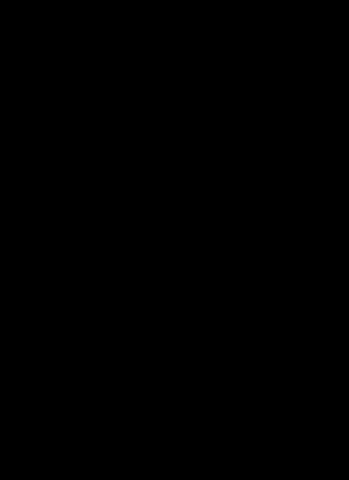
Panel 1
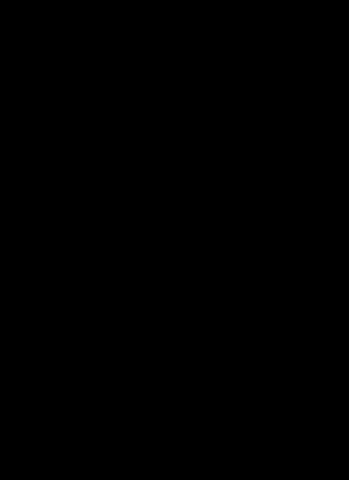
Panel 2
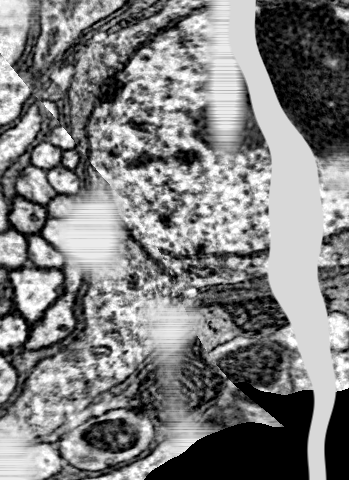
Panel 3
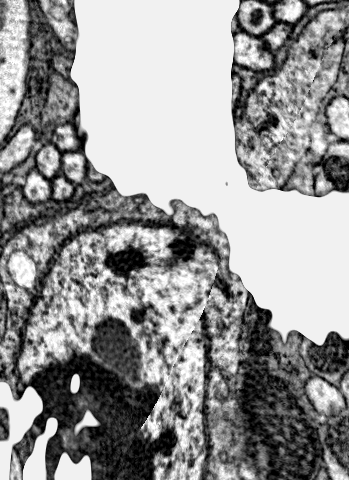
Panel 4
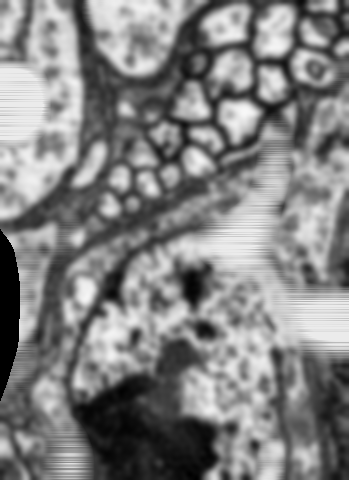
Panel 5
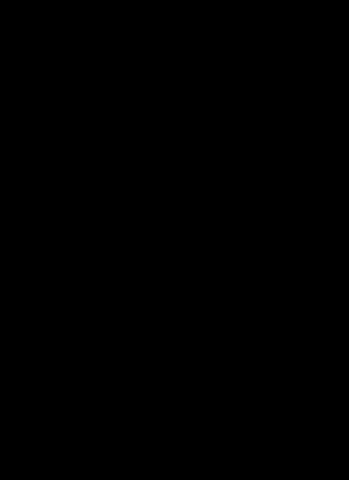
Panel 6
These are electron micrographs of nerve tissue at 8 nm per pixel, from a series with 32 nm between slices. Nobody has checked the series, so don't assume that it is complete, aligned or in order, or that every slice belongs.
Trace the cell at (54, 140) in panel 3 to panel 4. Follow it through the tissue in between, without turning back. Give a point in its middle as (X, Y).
(37, 189)

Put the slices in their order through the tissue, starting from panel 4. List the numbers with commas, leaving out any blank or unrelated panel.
4, 5, 3

